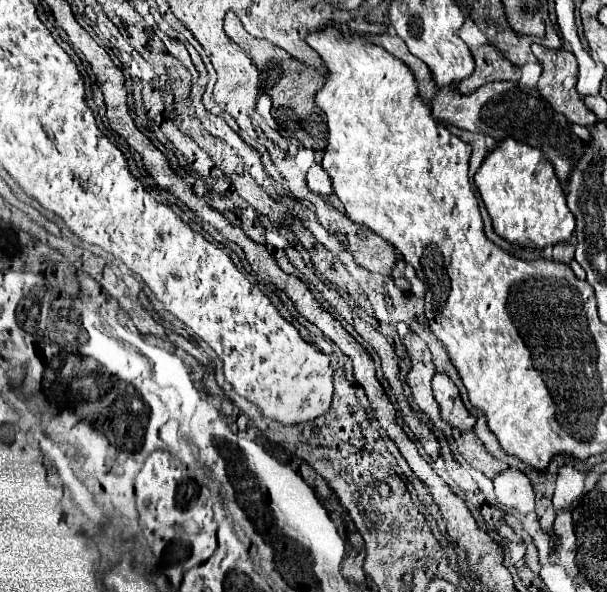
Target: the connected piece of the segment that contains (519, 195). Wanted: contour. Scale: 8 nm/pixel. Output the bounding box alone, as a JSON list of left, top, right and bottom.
[475,140,575,248]

